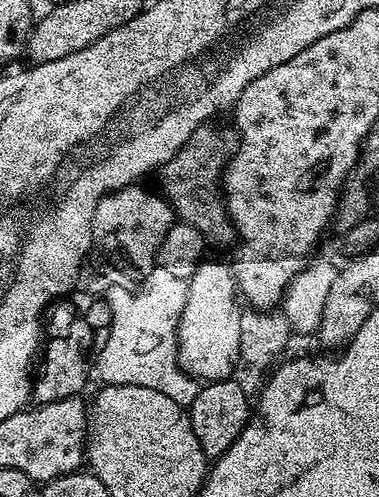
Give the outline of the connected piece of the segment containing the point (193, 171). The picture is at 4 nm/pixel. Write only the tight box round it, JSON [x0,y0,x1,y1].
[158,122,238,248]

